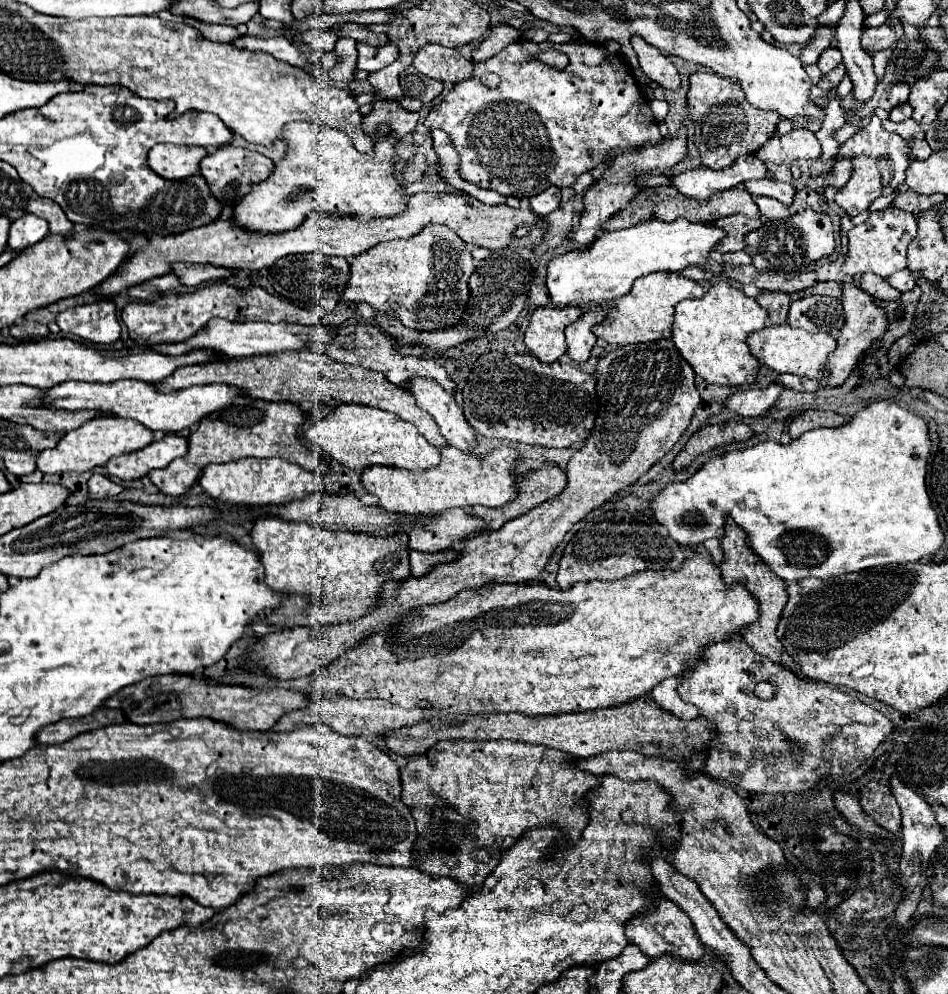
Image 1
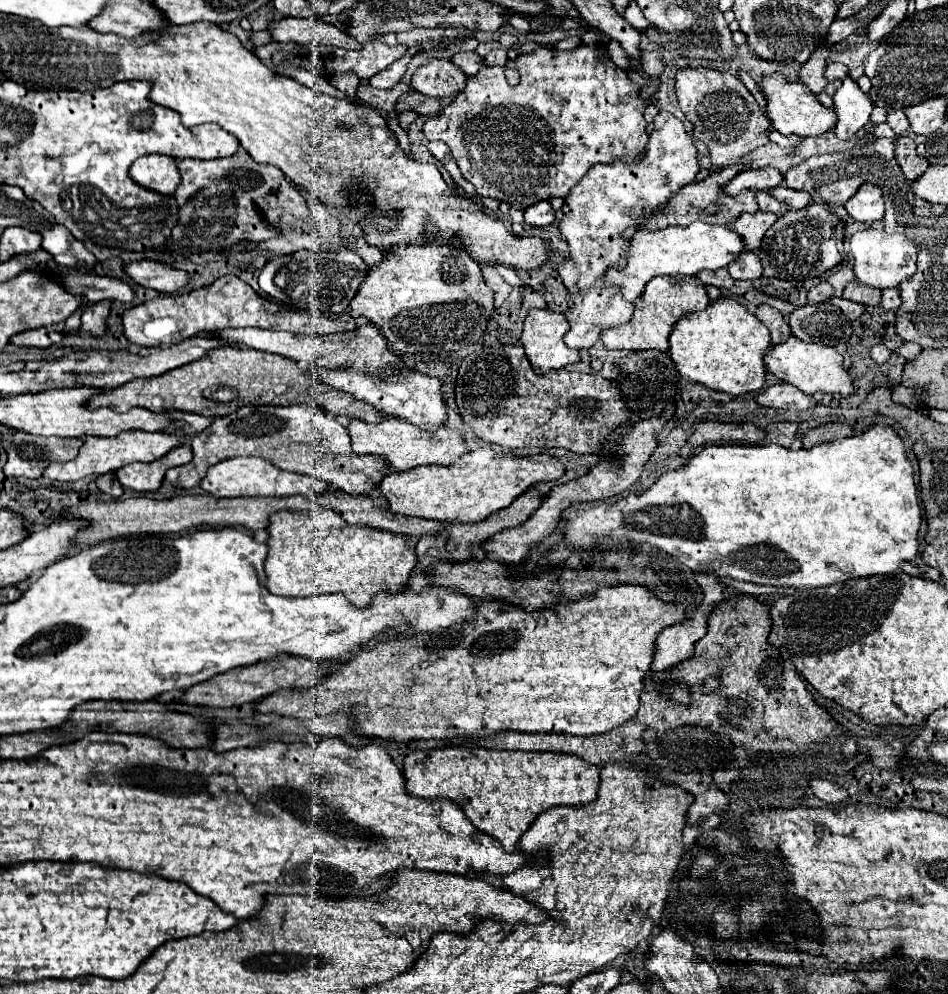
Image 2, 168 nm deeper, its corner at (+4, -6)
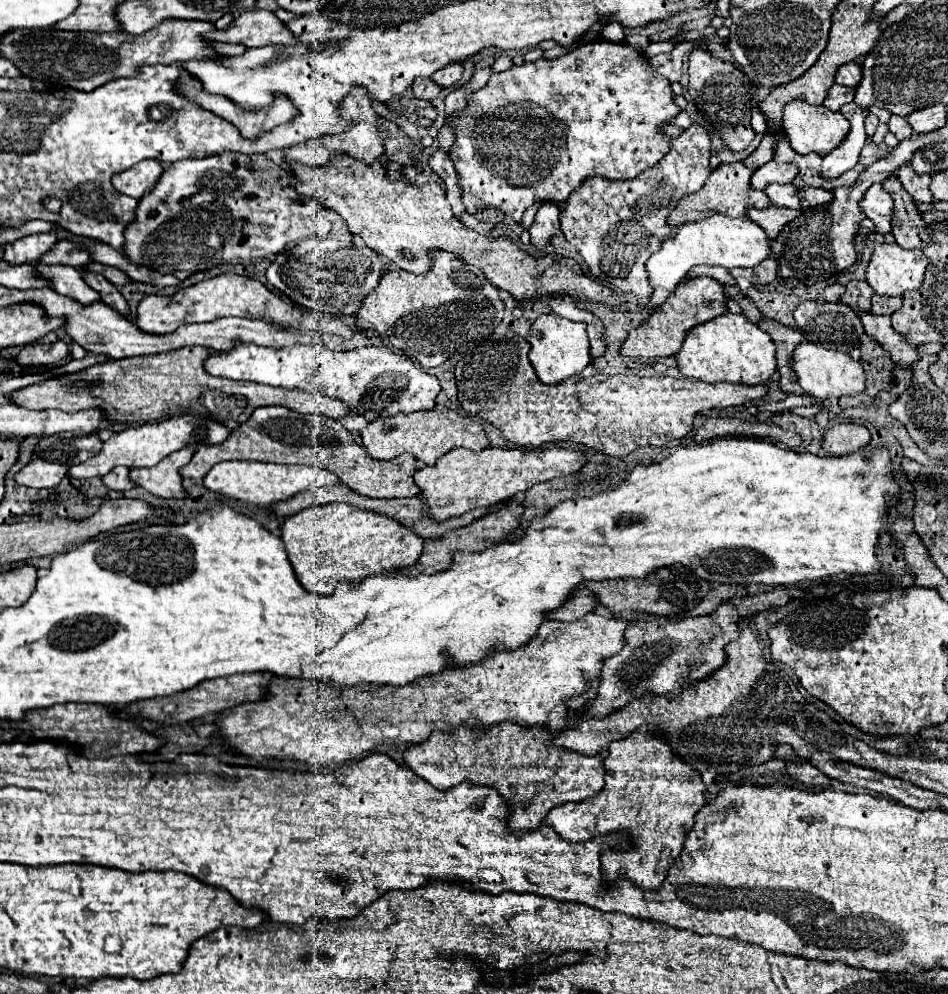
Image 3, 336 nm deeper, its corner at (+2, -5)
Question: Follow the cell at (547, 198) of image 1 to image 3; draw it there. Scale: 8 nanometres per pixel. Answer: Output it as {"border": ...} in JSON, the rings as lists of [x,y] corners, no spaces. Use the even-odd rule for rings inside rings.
{"border":[[[545,202],[537,214],[533,224],[529,226],[529,234],[531,234],[531,242],[535,244],[535,248],[543,248],[553,234],[559,232],[559,208],[553,202]]]}

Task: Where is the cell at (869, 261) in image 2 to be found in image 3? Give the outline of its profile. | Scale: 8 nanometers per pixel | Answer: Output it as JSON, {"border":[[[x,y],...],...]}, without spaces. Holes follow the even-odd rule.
{"border":[[[895,242],[875,244],[865,270],[867,284],[885,296],[903,296],[923,282],[927,258],[921,250],[905,250]]]}

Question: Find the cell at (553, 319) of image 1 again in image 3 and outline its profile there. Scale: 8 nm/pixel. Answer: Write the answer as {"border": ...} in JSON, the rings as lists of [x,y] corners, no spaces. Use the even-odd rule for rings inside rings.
{"border":[[[541,314],[529,328],[527,342],[531,344],[529,360],[535,368],[537,376],[545,384],[557,384],[573,374],[579,374],[589,362],[589,338],[587,338],[587,326],[583,322],[571,322],[567,318],[555,316],[555,314]]]}

